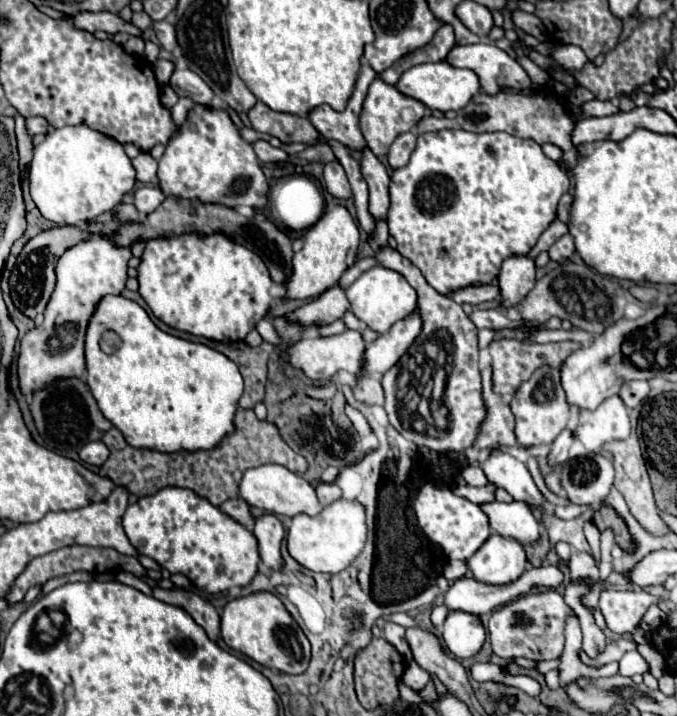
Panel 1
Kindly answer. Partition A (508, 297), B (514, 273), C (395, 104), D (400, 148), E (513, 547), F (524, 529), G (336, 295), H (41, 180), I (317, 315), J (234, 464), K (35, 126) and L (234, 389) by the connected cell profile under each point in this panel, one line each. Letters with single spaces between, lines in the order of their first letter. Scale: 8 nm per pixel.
A B
C
D
E
F
G I
H
J
K
L

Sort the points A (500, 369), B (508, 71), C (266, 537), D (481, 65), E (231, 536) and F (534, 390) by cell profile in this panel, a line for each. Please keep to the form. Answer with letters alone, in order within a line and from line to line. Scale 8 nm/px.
A
B D
C
E
F

